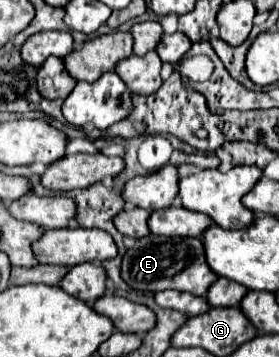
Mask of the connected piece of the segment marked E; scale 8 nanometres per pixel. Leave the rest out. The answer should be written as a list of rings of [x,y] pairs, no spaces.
[[[147,235],[135,241],[133,247],[129,247],[121,261],[121,277],[123,281],[137,291],[163,291],[163,289],[177,289],[187,291],[199,297],[205,297],[209,285],[217,279],[217,275],[209,269],[203,253],[203,243],[197,237],[159,237],[159,235]]]

